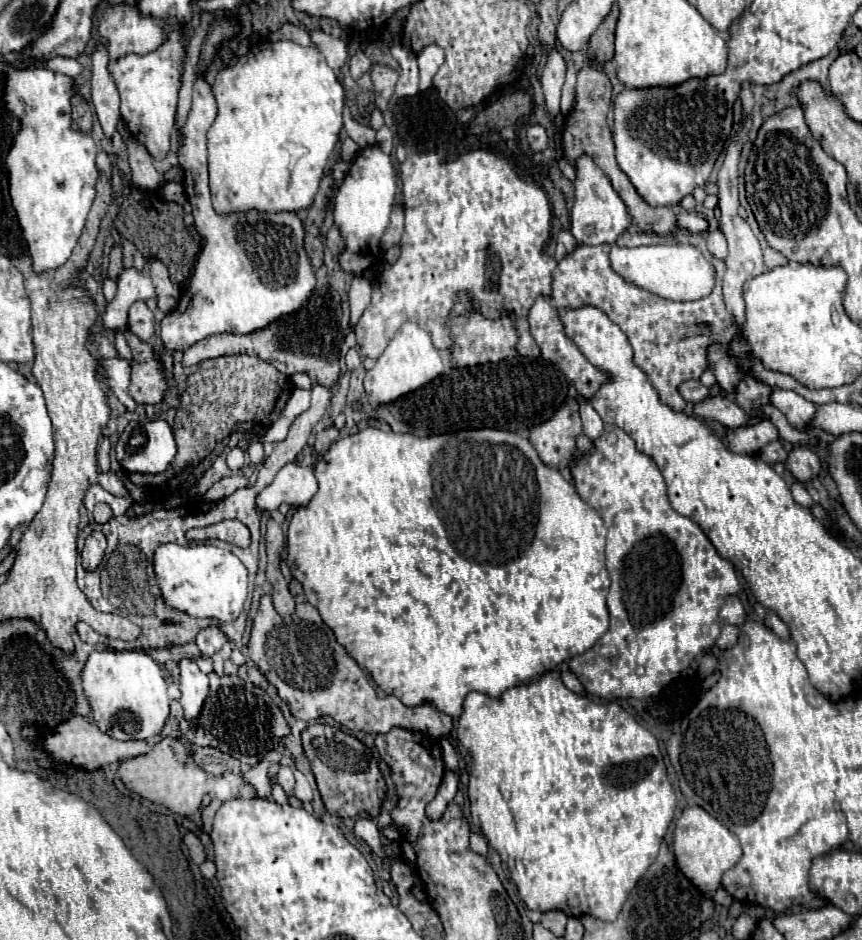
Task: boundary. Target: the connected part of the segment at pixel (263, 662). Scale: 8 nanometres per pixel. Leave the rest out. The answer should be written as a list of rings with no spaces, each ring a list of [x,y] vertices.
[[[296,579],[290,583],[290,593],[296,601],[296,611],[292,615],[296,631],[292,631],[276,613],[270,595],[262,595],[248,641],[248,653],[260,667],[262,675],[276,687],[278,697],[288,703],[290,713],[296,719],[318,719],[330,715],[336,723],[366,733],[388,733],[392,727],[404,727],[426,733],[434,739],[450,735],[452,717],[440,713],[436,707],[406,707],[396,697],[376,697],[368,675],[336,641],[332,629],[322,621],[316,607],[308,603],[302,585]]]

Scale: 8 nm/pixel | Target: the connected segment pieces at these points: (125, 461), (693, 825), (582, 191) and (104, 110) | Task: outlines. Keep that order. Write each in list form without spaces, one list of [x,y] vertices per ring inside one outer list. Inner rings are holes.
[[[154,419],[154,421],[144,421],[136,425],[126,425],[124,433],[118,439],[116,445],[116,459],[122,465],[124,471],[128,473],[162,473],[174,459],[176,455],[176,441],[172,427],[164,419]]]
[[[692,805],[682,811],[682,815],[674,823],[672,850],[676,855],[680,871],[700,889],[706,891],[706,895],[714,895],[714,891],[720,887],[722,875],[732,869],[740,857],[742,849],[738,839],[722,825],[718,819],[714,819],[710,813],[706,813],[702,807]]]
[[[580,155],[576,161],[576,181],[574,181],[574,207],[570,215],[570,233],[574,235],[578,245],[600,245],[600,243],[614,243],[620,233],[632,223],[626,205],[612,189],[610,181],[602,173],[602,169],[588,157]]]
[[[98,43],[92,55],[92,103],[106,137],[112,137],[116,123],[120,121],[120,97],[114,81],[108,75],[108,49],[106,43]]]

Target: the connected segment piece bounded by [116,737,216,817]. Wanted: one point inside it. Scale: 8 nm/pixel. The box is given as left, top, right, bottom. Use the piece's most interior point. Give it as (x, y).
(158, 776)

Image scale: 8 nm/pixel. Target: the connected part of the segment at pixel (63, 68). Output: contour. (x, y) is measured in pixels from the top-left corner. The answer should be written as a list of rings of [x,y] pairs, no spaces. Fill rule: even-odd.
[[[54,57],[52,61],[44,63],[46,67],[50,67],[52,71],[70,75],[70,77],[78,77],[82,73],[82,65],[76,59],[62,59],[62,57]]]

